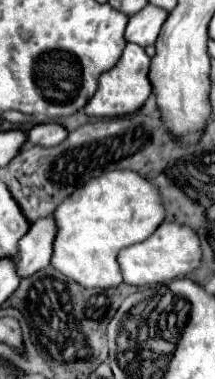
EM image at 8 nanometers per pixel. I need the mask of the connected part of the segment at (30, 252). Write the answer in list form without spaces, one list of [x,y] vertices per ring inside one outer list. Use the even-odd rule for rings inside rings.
[[[52,216],[40,218],[30,226],[26,236],[20,240],[20,252],[16,264],[16,272],[20,278],[30,278],[32,274],[50,264],[54,234],[56,228]]]

